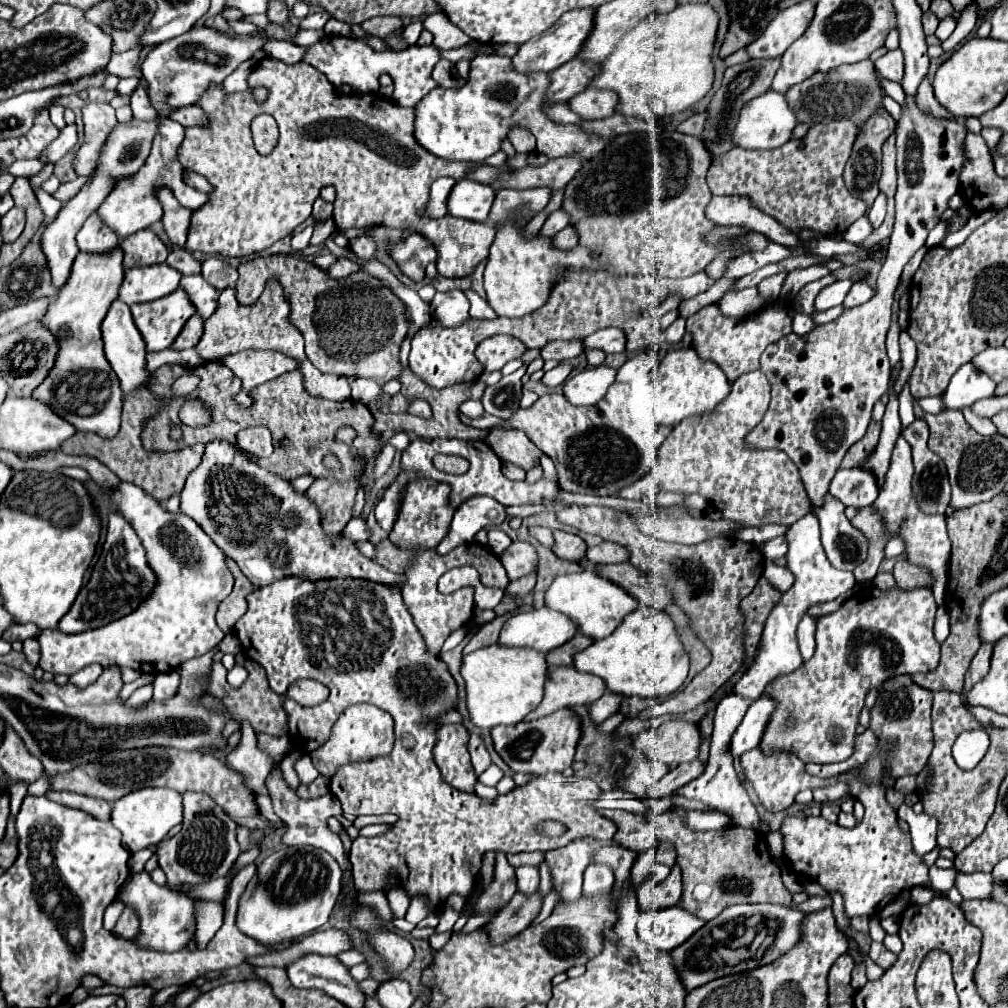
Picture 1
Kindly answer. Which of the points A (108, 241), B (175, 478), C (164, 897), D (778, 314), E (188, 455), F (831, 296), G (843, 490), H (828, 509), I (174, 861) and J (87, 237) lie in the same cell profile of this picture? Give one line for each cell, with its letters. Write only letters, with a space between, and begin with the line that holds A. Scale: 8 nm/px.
A J
B E
C
D
F
G
H
I

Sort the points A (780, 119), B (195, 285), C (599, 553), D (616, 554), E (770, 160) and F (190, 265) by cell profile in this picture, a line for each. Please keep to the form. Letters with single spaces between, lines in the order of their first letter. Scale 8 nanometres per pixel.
A
B
C D
E
F

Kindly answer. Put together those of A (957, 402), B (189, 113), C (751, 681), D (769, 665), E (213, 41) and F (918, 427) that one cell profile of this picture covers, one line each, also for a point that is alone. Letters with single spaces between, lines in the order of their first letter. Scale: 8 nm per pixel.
A
B
C D
E
F

